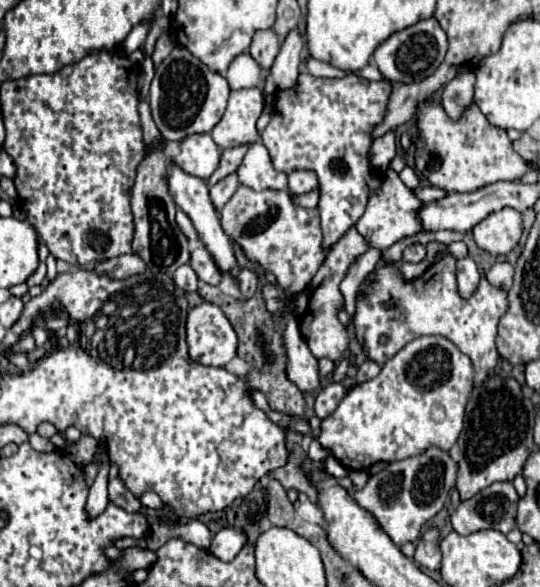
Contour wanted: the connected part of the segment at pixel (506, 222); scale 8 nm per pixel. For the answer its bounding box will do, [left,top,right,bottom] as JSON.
[472,207,522,255]

